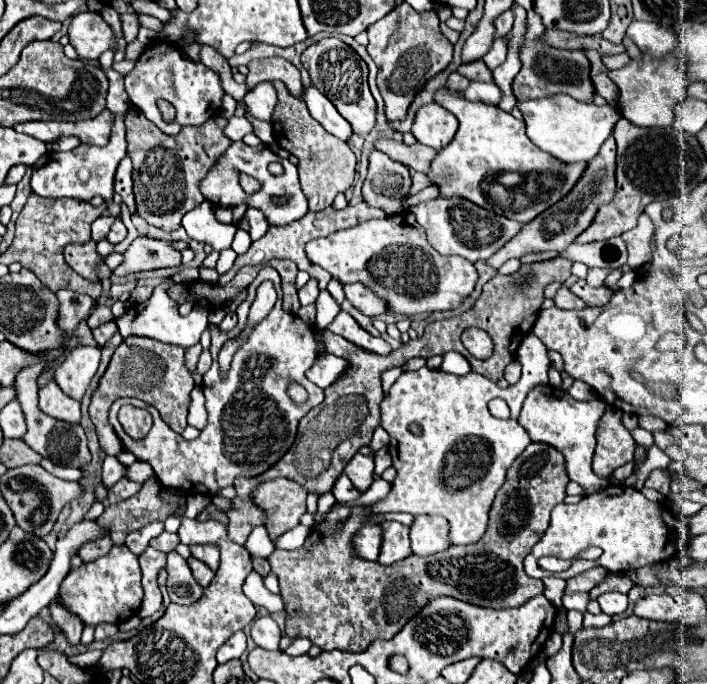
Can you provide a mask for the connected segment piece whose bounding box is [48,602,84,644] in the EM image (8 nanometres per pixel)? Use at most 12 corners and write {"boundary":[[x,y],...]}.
{"boundary":[[60,602],[48,608],[52,622],[78,644],[84,622],[68,614]]}

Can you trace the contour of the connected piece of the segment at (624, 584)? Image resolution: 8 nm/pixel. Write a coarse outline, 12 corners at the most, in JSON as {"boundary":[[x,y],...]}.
{"boundary":[[610,574],[590,590],[590,598],[612,590],[628,594],[632,580],[624,574]]}

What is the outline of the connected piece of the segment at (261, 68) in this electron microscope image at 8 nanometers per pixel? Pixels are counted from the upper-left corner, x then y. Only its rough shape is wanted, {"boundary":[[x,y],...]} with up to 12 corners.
{"boundary":[[284,58],[252,60],[246,84],[282,80],[292,96],[304,90],[300,70]]}

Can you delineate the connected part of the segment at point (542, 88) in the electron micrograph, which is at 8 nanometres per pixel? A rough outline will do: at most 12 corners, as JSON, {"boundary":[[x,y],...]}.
{"boundary":[[534,10],[526,16],[518,100],[568,94],[590,102],[584,50],[548,46]]}

